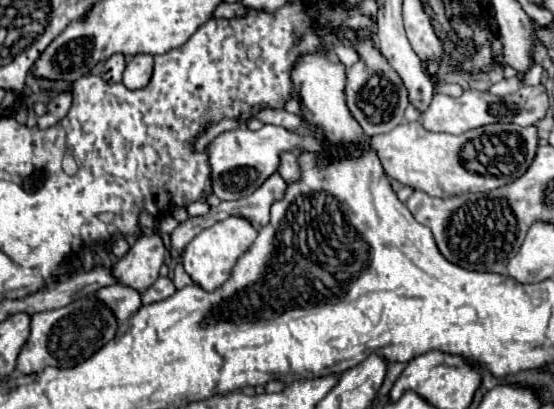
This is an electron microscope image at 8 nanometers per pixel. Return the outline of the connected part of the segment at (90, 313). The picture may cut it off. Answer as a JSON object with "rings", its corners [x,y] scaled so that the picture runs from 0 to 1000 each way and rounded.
{"rings":[[[144,729],[116,753],[69,763],[58,773],[58,807],[47,841],[36,851],[29,880],[32,914],[76,910],[83,895],[130,900],[159,880],[170,861],[191,846],[213,807],[213,782],[206,763],[177,729]]]}

